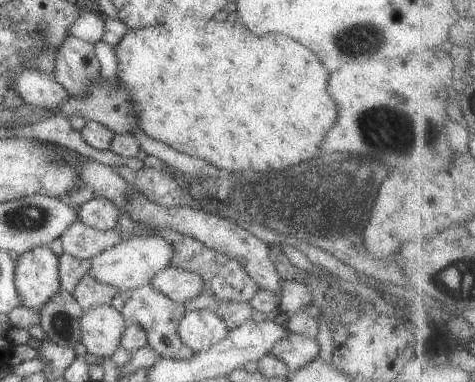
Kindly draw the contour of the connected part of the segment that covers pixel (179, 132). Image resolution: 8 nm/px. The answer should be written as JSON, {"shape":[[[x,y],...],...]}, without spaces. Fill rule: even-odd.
{"shape":[[[185,19],[179,25],[151,25],[143,29],[128,29],[127,33],[115,47],[115,57],[119,65],[118,81],[123,81],[129,89],[129,95],[135,105],[135,113],[139,119],[137,127],[146,135],[162,141],[178,150],[179,153],[187,153],[193,157],[205,159],[215,165],[219,170],[231,171],[281,171],[291,165],[299,165],[305,161],[311,161],[319,153],[319,143],[327,135],[327,131],[335,125],[339,109],[335,99],[327,93],[327,81],[329,81],[329,71],[323,67],[323,63],[307,51],[301,43],[295,43],[287,39],[285,35],[265,35],[265,37],[251,37],[245,27],[239,27],[235,23],[219,23],[219,21],[203,21],[203,19]]]}

